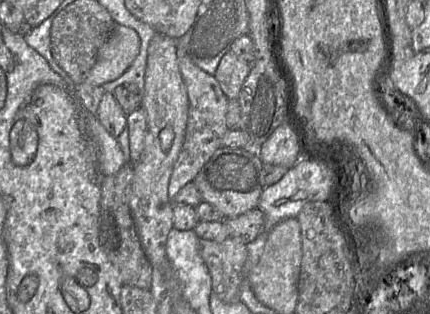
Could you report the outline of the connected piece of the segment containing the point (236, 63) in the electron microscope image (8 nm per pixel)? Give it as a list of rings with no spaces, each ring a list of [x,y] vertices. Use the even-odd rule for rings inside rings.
[[[230,50],[222,57],[214,77],[228,100],[238,99],[242,85],[251,68],[252,64]]]

